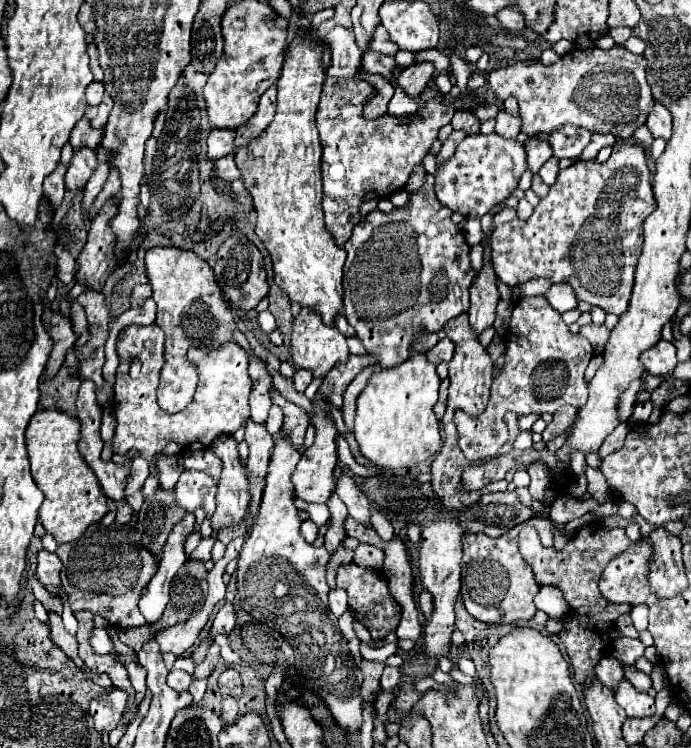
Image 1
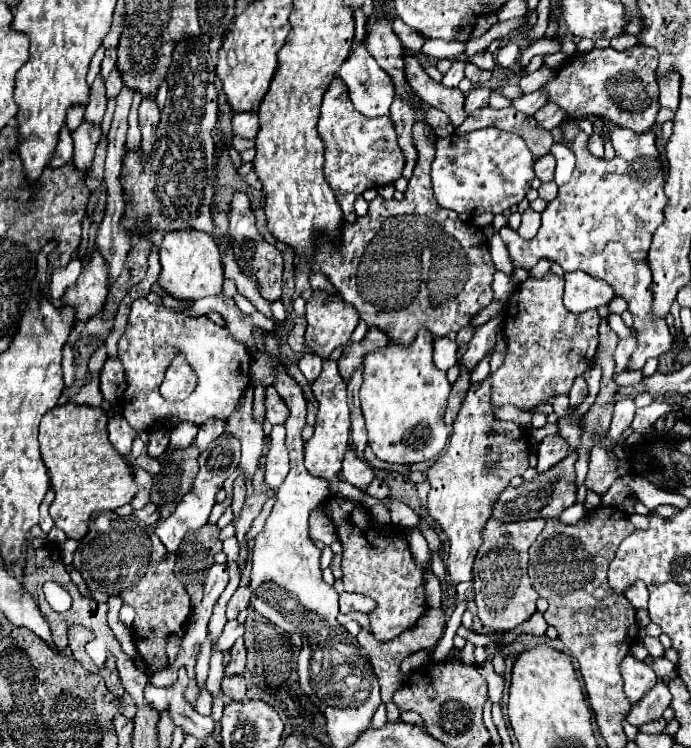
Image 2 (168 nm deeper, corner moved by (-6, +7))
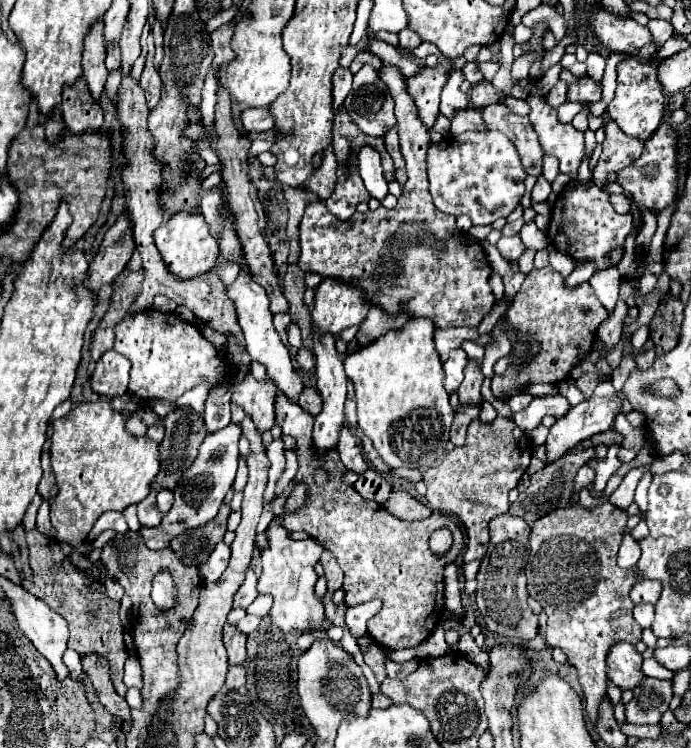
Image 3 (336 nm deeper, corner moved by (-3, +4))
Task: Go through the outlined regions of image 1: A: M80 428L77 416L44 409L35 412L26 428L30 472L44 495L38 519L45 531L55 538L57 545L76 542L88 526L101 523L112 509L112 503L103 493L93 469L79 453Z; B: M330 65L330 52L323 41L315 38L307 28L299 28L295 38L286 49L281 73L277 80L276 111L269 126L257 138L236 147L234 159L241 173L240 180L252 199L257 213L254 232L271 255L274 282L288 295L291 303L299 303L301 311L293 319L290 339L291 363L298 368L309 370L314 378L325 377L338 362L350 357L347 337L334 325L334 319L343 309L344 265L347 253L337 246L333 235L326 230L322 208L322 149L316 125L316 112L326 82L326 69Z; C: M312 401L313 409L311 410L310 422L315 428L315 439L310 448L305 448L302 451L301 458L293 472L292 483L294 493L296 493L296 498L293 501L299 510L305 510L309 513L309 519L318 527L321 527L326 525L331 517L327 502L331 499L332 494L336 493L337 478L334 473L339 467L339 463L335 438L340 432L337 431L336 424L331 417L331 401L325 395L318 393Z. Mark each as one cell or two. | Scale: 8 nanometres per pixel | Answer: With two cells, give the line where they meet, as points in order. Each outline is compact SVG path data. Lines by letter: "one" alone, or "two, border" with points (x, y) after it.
A: one
B: two, border (301, 307), (309, 306), (328, 325), (333, 325)
C: two, border (296, 497), (308, 502), (316, 501), (326, 504)

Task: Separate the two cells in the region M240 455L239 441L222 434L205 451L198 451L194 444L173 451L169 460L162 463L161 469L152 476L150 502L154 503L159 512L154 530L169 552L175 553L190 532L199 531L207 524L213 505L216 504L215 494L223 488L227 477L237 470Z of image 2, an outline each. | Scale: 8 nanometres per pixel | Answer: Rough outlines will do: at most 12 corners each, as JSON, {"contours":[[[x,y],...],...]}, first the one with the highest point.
{"contours":[[[222,434],[200,452],[199,472],[164,521],[169,552],[207,524],[215,494],[237,470],[241,447]],[[194,444],[173,451],[152,476],[158,522],[190,493],[199,472]]]}

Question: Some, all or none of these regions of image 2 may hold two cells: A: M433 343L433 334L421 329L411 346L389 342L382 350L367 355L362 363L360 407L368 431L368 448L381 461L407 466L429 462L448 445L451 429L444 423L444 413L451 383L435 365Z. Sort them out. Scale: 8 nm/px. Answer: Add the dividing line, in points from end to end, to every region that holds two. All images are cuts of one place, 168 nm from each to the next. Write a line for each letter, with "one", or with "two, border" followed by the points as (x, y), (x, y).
A: one

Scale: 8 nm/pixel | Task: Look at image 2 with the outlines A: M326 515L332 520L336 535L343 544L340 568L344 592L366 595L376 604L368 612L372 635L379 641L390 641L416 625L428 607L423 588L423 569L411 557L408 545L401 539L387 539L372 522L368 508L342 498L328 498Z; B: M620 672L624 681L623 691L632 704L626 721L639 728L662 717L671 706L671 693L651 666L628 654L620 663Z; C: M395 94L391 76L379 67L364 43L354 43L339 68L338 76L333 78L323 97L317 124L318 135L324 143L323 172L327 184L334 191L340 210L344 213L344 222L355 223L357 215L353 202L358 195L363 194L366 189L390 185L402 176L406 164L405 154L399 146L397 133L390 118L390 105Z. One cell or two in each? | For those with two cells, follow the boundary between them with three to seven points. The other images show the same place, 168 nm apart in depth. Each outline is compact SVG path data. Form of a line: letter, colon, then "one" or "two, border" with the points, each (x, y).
A: one
B: two, border (659, 679), (637, 702), (632, 704)
C: two, border (337, 76), (347, 87), (348, 97), (353, 106), (361, 113), (367, 117), (389, 116)

